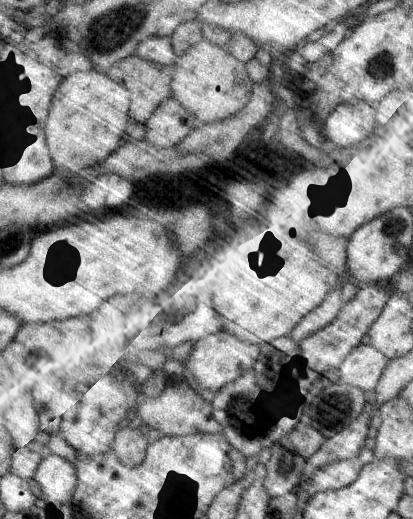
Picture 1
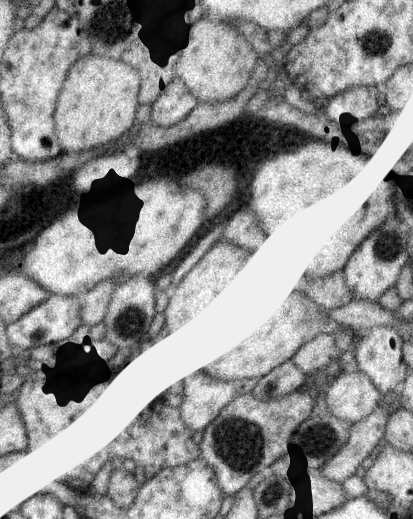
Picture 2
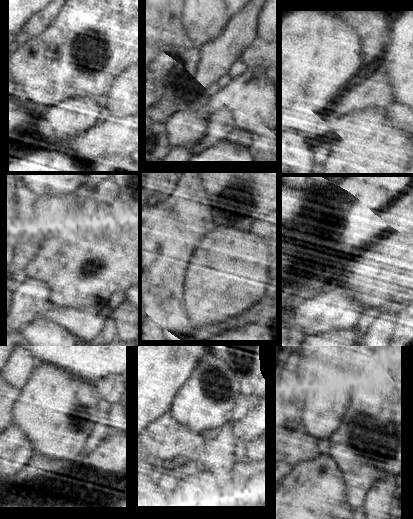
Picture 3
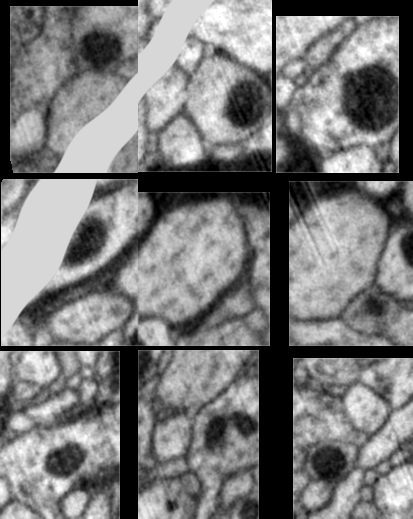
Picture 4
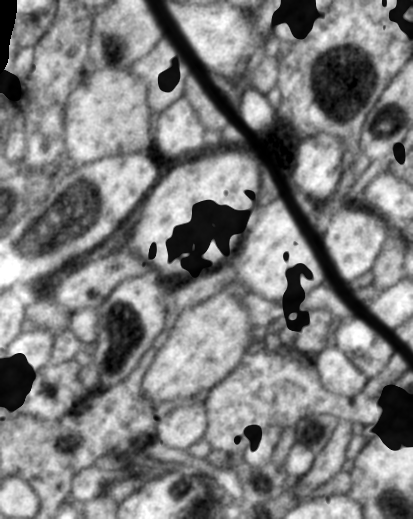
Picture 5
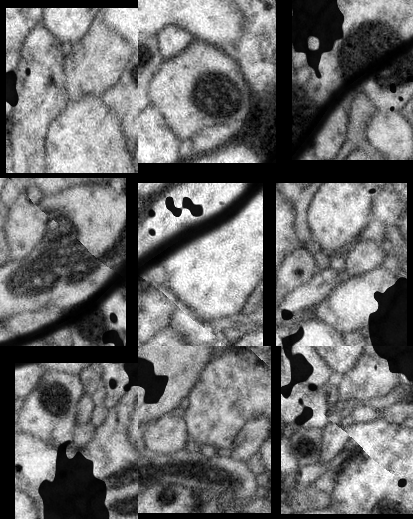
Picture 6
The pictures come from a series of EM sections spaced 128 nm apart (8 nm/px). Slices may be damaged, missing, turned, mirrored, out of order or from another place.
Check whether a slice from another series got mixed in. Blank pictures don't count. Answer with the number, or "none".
none

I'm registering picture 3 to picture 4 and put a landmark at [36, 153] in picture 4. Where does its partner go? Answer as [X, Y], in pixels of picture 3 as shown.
[172, 324]

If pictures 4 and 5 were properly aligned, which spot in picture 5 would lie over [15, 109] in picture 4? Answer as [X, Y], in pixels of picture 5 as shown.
[38, 106]

